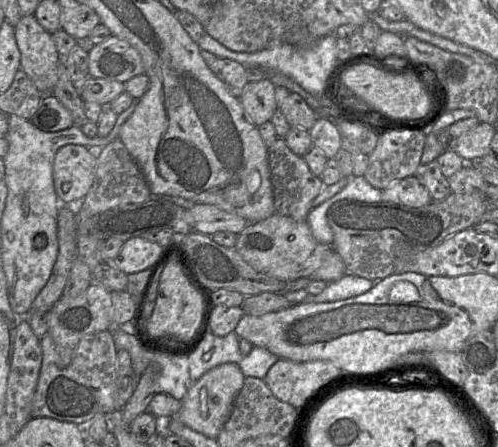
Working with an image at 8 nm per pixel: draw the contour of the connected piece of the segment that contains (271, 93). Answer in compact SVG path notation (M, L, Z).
M267 78L256 82L248 82L239 97L239 101L249 120L255 126L270 121L278 109L275 86Z

